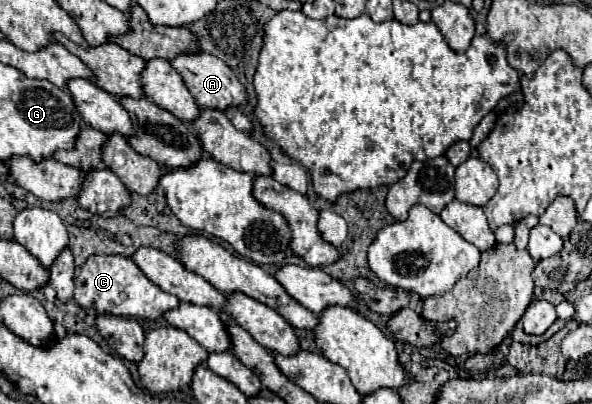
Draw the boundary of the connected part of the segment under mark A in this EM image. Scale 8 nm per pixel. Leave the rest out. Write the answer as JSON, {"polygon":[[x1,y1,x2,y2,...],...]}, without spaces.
{"polygon":[[188,52,188,54,178,54,178,56,170,58,168,62,182,76,186,88,190,90,190,94,198,106,224,110,228,106,240,106,246,102,244,86,238,82,234,72,226,64,222,64,222,60,218,60,216,56,210,56,208,52]]}

